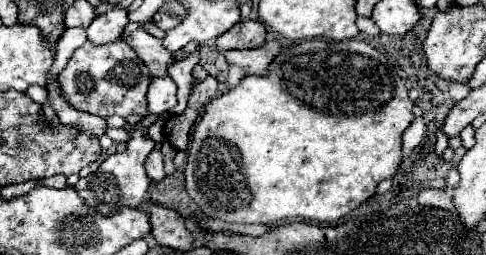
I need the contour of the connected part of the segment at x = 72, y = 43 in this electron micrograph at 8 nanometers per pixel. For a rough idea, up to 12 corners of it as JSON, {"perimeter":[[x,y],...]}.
{"perimeter":[[67,28],[55,50],[49,86],[57,86],[59,72],[71,54],[87,42],[85,28]]}

